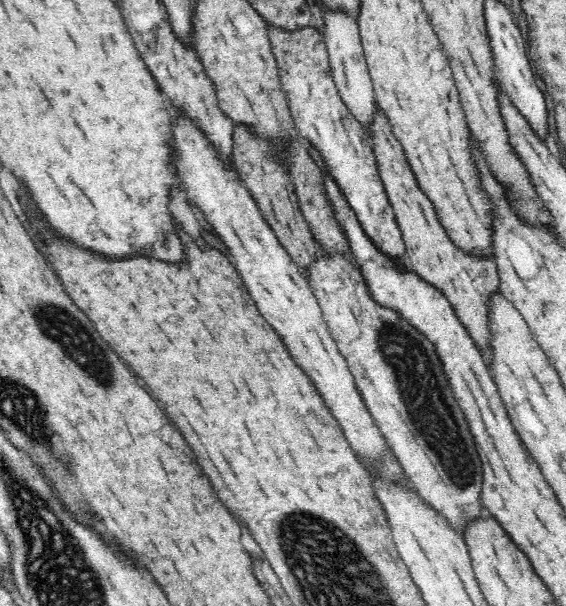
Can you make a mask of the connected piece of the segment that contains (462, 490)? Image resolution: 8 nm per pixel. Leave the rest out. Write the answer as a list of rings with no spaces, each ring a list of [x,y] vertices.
[[[317,245],[316,261],[303,274],[367,409],[422,500],[439,511],[450,528],[463,536],[465,523],[484,514],[480,500],[483,464],[475,448],[473,434],[469,431],[469,422],[453,398],[453,390],[441,369],[435,346],[393,309],[382,307],[371,298],[365,279],[354,263],[339,254],[329,256]]]

